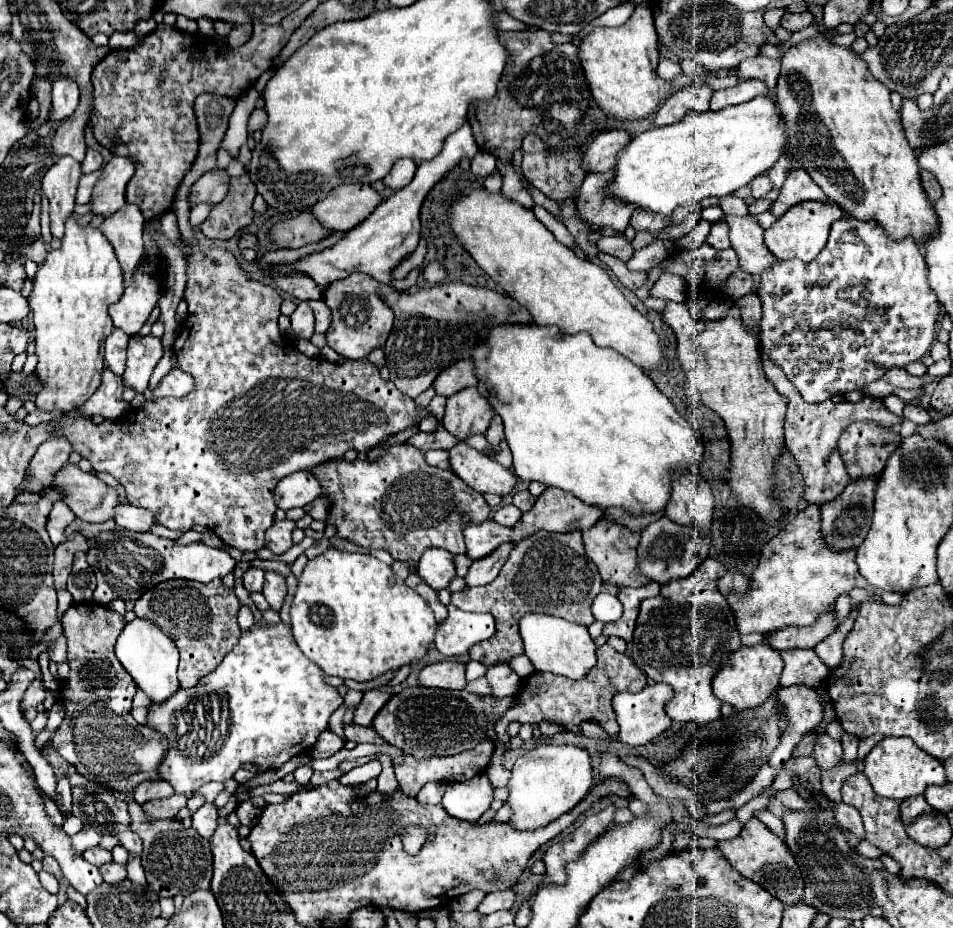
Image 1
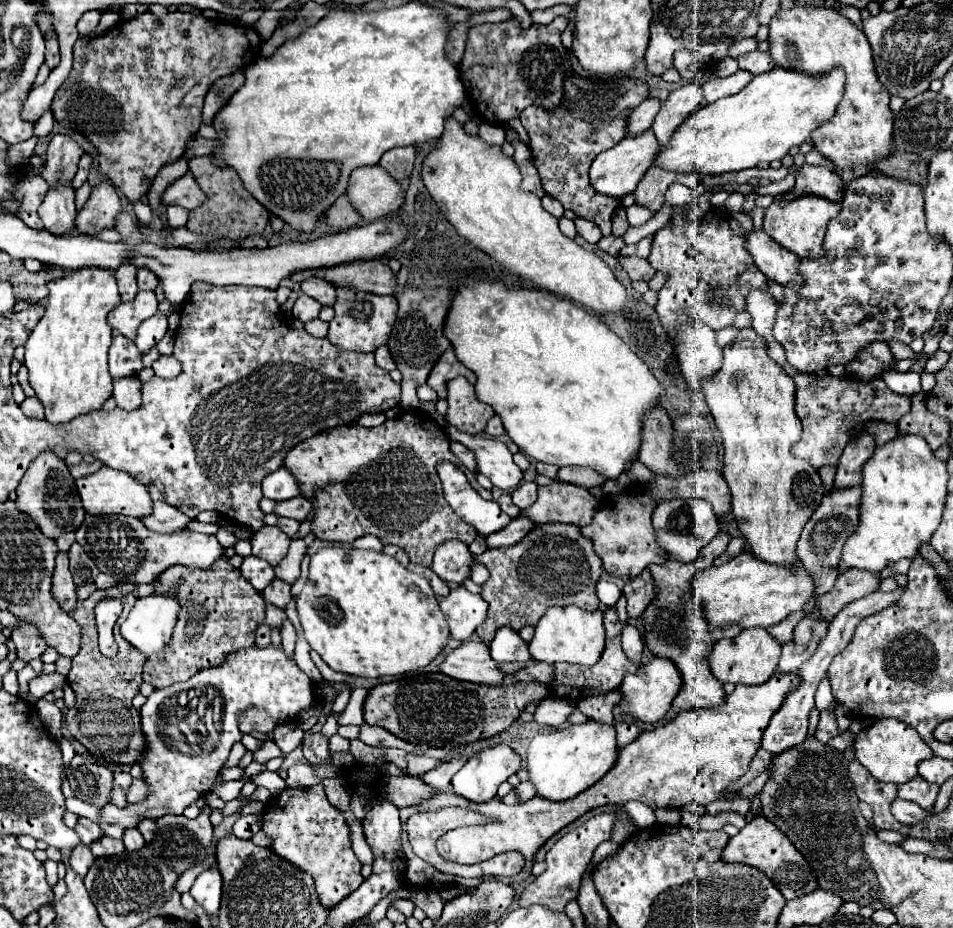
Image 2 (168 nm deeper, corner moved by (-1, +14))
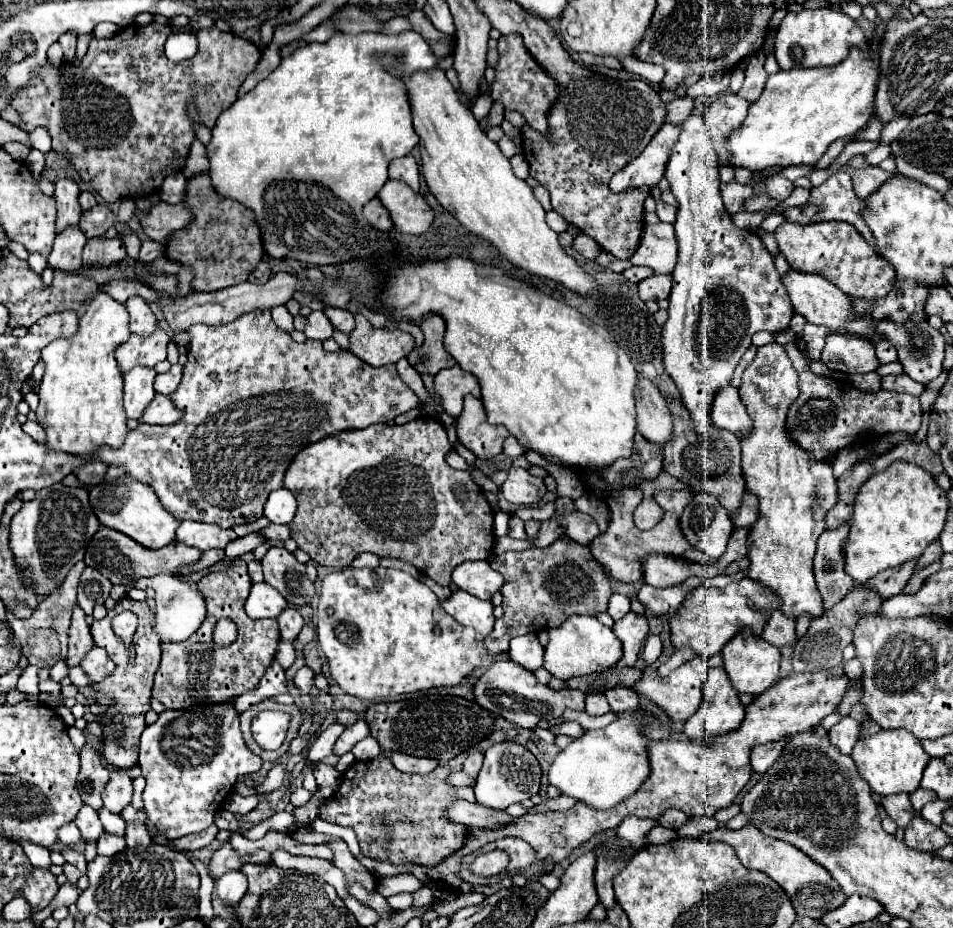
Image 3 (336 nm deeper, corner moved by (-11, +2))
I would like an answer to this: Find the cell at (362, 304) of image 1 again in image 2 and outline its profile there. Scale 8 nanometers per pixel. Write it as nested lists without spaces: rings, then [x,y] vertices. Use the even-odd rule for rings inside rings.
[[[337,289],[337,305],[333,309],[335,319],[329,323],[327,339],[341,349],[363,351],[363,353],[373,353],[377,347],[385,345],[397,319],[397,301],[391,295],[373,295],[373,293]]]

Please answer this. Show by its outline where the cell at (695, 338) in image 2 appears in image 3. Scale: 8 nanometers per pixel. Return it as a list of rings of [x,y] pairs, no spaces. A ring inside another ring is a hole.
[[[725,385],[725,387],[721,387],[721,389],[715,393],[715,399],[713,399],[713,421],[715,421],[717,427],[727,429],[727,431],[733,431],[733,433],[737,433],[737,435],[739,435],[739,433],[745,435],[745,433],[751,429],[751,419],[747,417],[747,409],[745,409],[745,405],[741,403],[739,393],[737,393],[737,389],[735,389],[733,385]]]

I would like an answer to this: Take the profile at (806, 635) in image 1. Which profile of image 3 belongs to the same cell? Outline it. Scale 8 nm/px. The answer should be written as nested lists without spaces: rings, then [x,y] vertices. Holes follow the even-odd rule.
[[[907,561],[905,565],[901,567],[895,567],[895,569],[887,569],[885,573],[879,573],[877,577],[873,577],[871,581],[863,583],[863,589],[873,589],[875,593],[879,593],[881,599],[887,599],[887,597],[893,597],[897,593],[903,591],[905,583],[909,581],[909,577],[913,575],[913,569],[915,569],[915,561]]]

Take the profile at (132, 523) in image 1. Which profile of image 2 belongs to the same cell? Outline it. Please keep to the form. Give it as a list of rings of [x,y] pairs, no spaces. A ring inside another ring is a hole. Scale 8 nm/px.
[[[157,501],[153,507],[153,515],[145,517],[143,523],[147,525],[147,529],[155,533],[175,533],[175,531],[187,529],[191,523],[191,517],[187,517],[185,513],[181,513],[179,509],[175,509],[165,501],[163,503]]]

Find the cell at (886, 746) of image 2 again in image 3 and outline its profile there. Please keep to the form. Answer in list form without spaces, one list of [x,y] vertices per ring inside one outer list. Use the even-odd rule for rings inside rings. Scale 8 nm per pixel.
[[[905,729],[879,731],[877,735],[857,741],[851,757],[859,769],[859,775],[865,777],[871,785],[871,791],[881,797],[895,795],[895,793],[913,793],[915,789],[919,789],[923,769],[927,767],[927,763],[931,759],[925,753],[925,749],[921,747],[919,739],[913,737],[911,733],[907,733]]]

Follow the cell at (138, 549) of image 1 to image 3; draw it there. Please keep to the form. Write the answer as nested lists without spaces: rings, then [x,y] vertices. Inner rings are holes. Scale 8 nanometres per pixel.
[[[101,527],[87,545],[85,563],[89,567],[99,569],[109,581],[113,581],[113,585],[129,587],[139,577],[155,577],[159,573],[177,573],[181,567],[199,563],[201,555],[203,555],[203,551],[191,549],[183,543],[169,543],[167,547],[161,547],[161,549],[147,549],[147,547],[139,545],[135,539],[127,537],[125,533],[119,533],[109,527]]]

